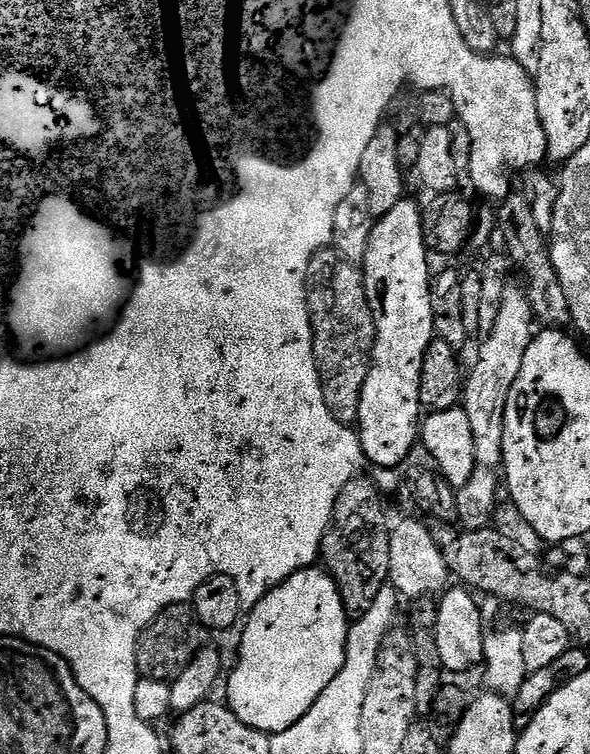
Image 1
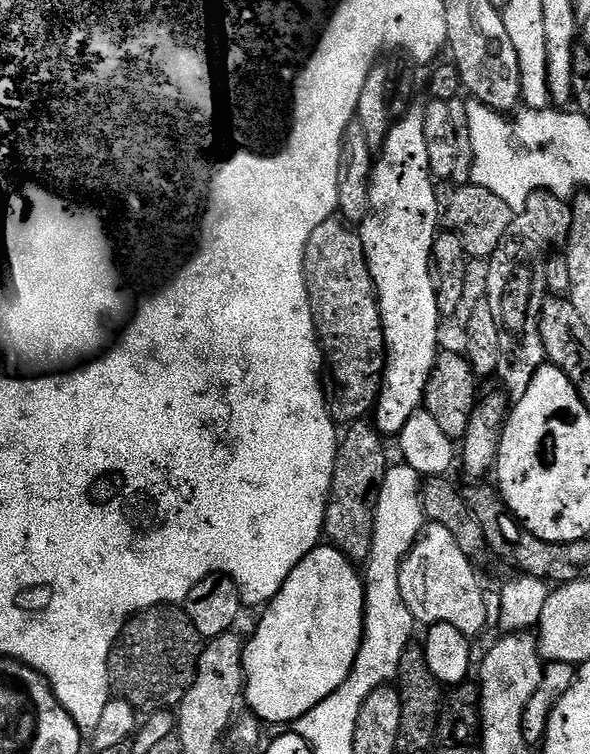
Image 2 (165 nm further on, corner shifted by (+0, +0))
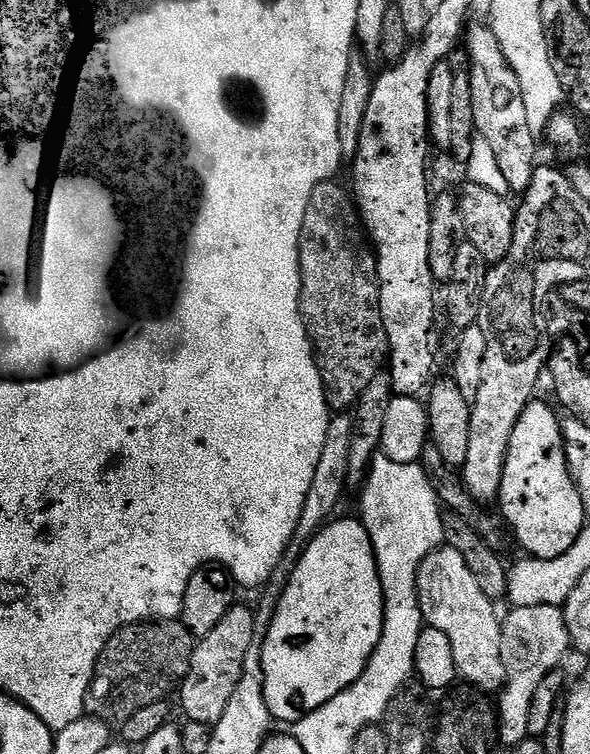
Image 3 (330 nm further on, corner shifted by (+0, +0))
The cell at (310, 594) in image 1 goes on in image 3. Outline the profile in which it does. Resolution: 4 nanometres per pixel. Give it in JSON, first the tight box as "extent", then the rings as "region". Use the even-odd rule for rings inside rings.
{"extent":[259,519,384,722],"region":[[[359,519],[336,520],[324,524],[304,548],[304,552],[284,585],[272,622],[259,645],[264,696],[273,721],[295,722],[318,710],[334,694],[342,694],[362,674],[370,654],[378,646],[384,625],[384,591],[367,530]]]}

